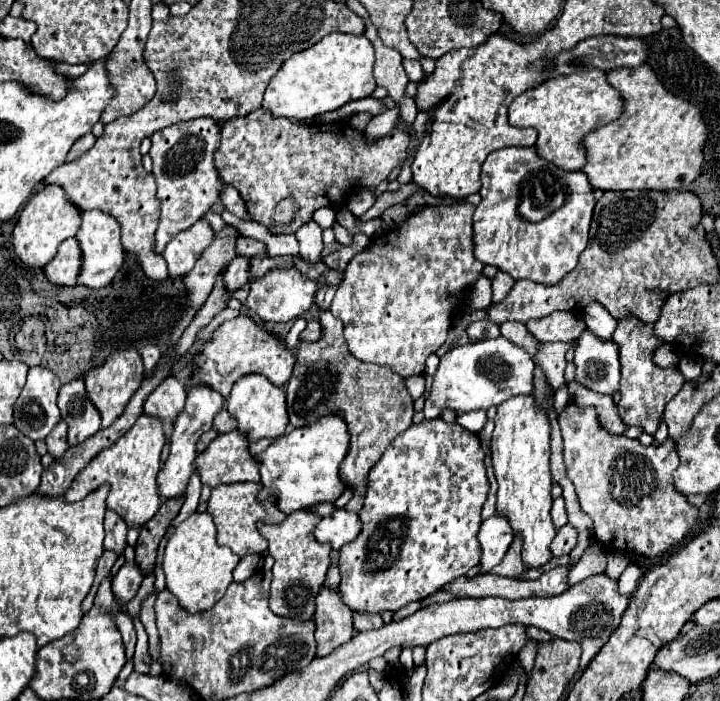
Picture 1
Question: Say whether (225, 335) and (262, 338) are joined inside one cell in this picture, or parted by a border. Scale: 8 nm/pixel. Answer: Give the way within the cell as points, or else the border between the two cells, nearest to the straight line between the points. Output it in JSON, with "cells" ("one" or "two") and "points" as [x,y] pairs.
{"cells":"one","points":[[252,332]]}

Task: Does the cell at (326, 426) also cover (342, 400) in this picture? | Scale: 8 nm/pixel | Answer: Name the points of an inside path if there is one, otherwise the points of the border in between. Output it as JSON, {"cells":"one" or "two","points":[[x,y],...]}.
{"cells":"two","points":[[289,429],[304,427],[325,415],[341,415],[350,431],[349,454],[345,457],[344,463],[340,468],[341,479],[345,481],[346,488]]}

